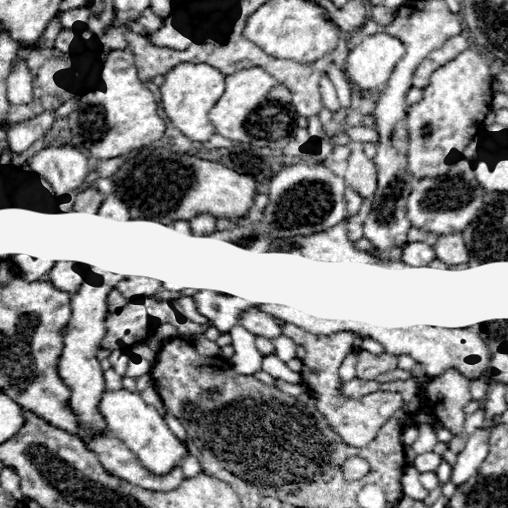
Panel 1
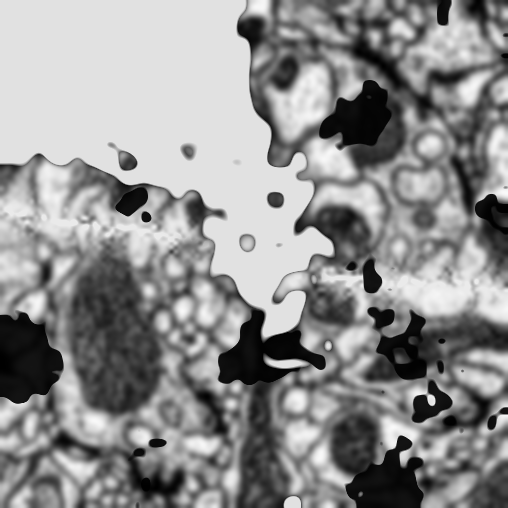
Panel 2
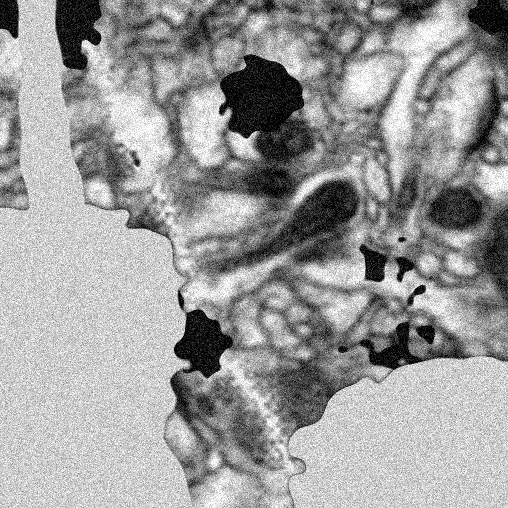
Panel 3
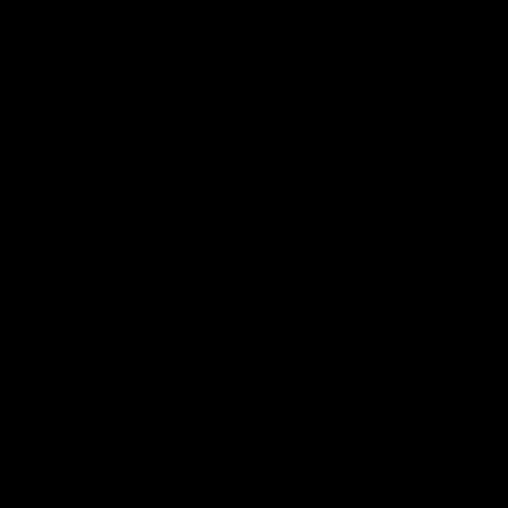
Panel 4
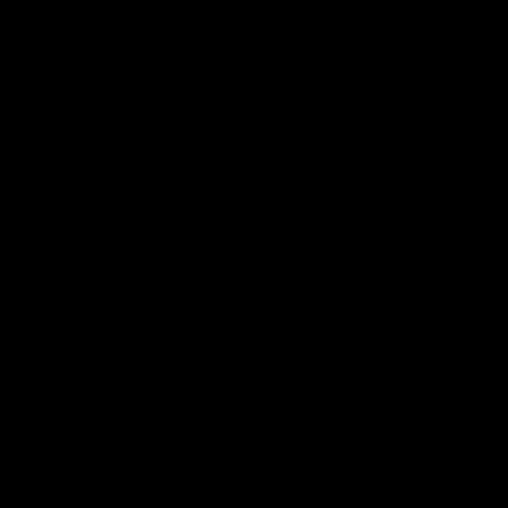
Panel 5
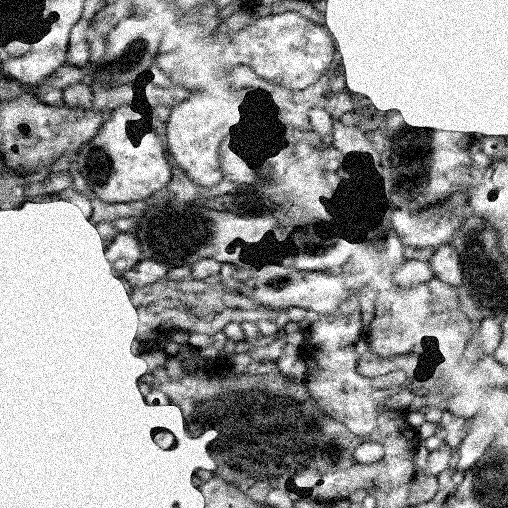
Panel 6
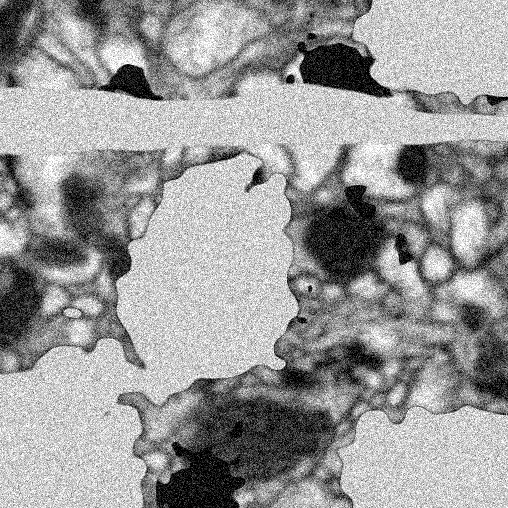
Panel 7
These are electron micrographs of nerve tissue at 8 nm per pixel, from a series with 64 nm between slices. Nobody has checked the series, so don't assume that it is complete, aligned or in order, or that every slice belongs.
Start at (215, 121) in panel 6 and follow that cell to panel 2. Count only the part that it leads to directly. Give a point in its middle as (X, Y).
(323, 157)

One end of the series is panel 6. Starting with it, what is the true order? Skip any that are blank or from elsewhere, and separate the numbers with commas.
6, 7, 1, 3, 2

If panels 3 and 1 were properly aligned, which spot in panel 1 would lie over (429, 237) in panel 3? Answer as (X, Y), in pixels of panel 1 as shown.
(418, 225)

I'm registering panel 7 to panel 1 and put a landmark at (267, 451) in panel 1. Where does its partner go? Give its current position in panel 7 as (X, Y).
(245, 447)

